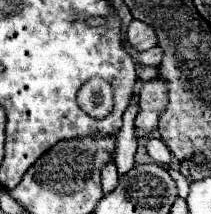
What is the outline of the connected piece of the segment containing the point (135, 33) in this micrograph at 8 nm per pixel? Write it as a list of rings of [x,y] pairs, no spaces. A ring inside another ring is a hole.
[[[132,20],[128,26],[128,42],[132,44],[132,48],[136,48],[138,52],[150,50],[154,48],[156,42],[156,32],[152,30],[152,26],[140,22],[140,20]]]

